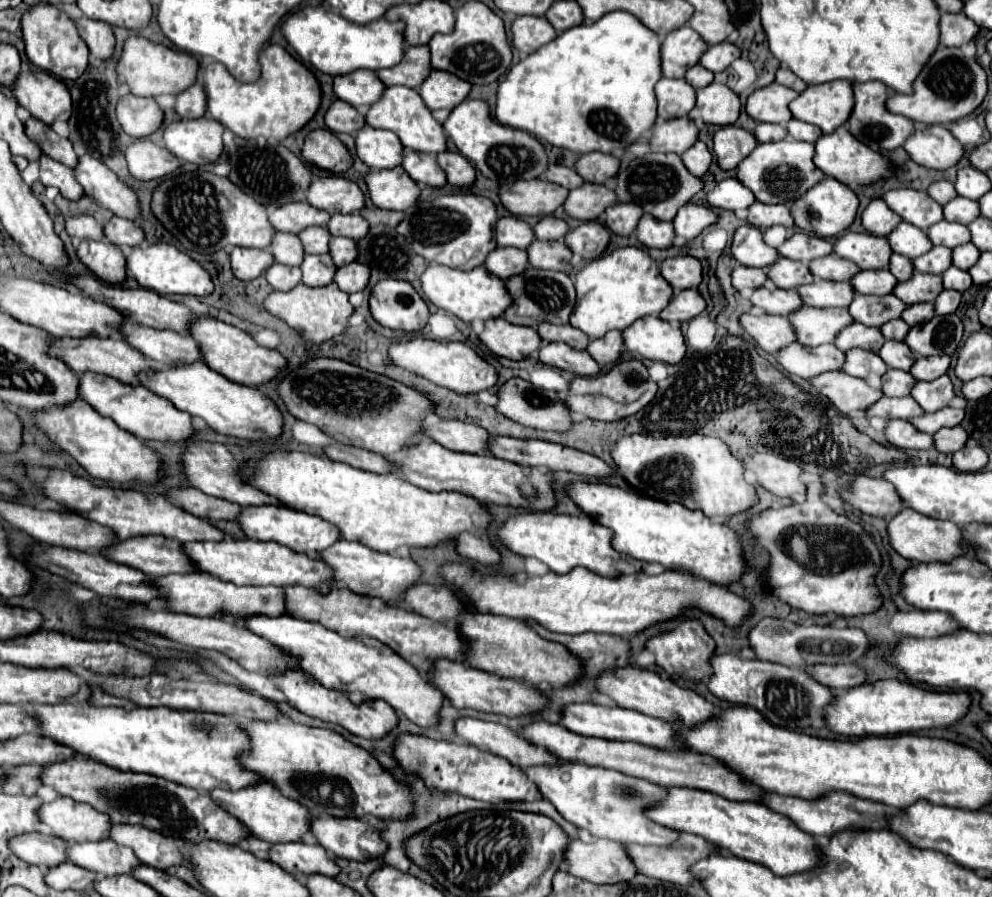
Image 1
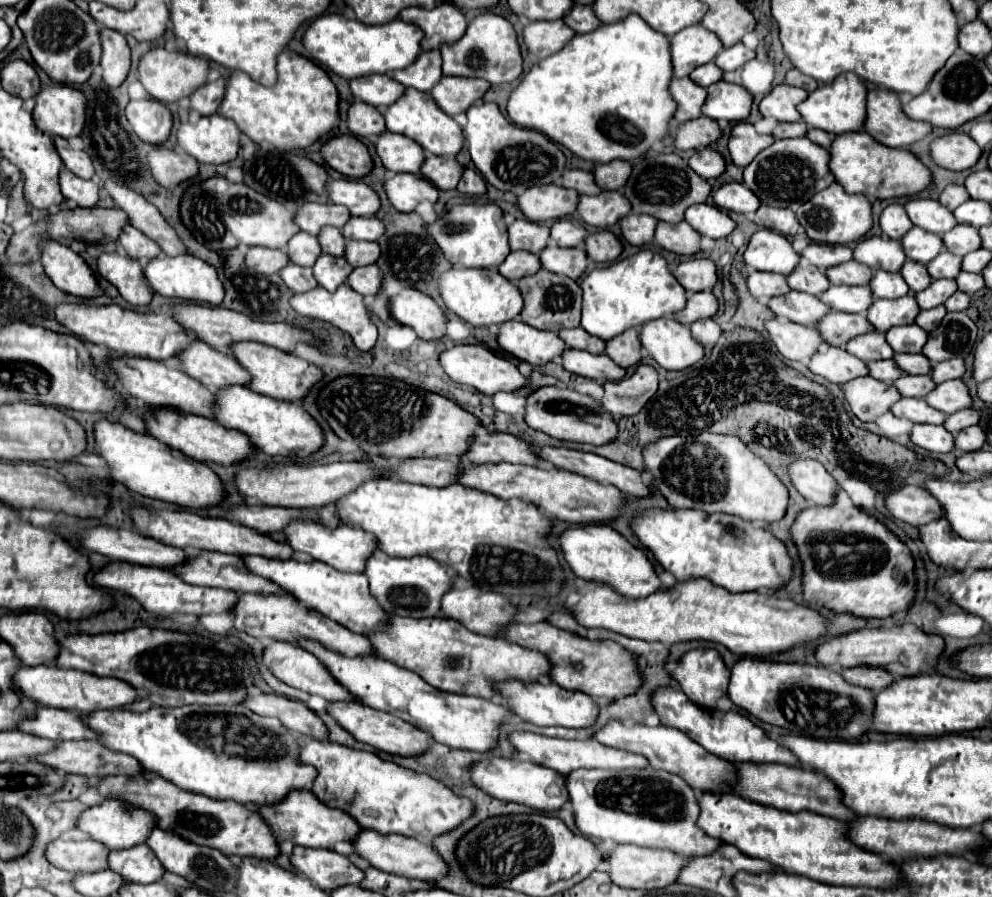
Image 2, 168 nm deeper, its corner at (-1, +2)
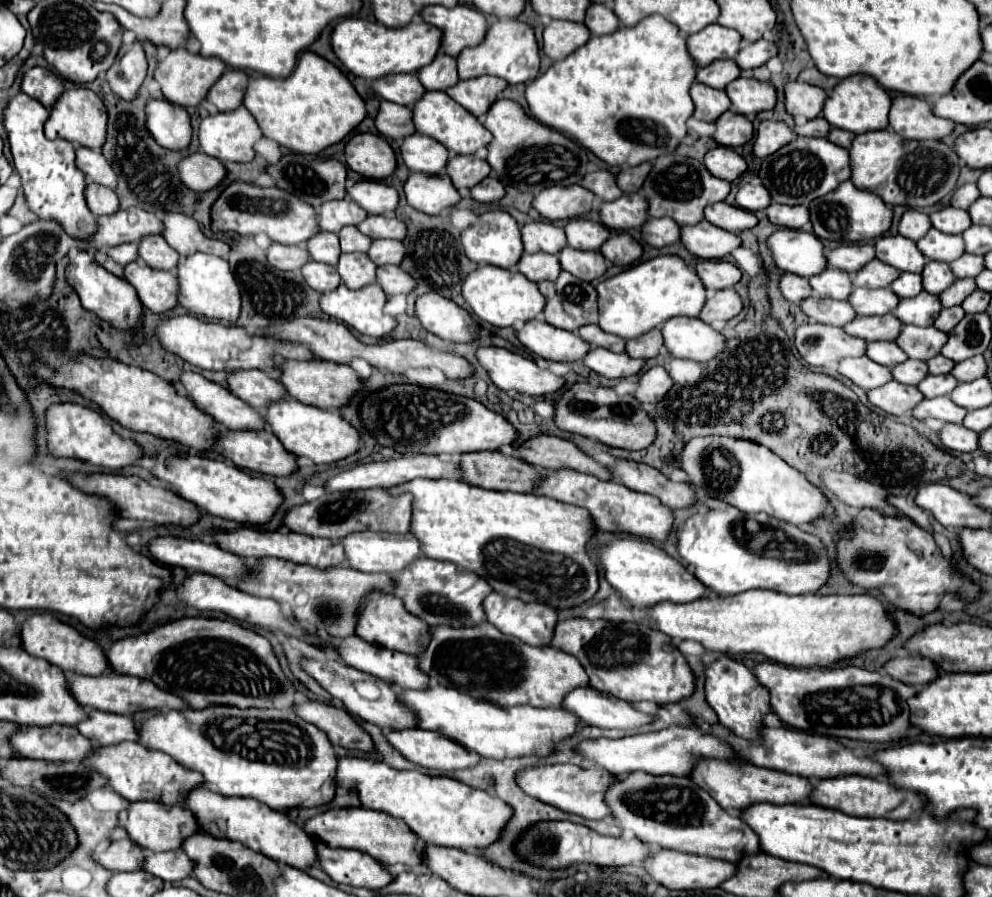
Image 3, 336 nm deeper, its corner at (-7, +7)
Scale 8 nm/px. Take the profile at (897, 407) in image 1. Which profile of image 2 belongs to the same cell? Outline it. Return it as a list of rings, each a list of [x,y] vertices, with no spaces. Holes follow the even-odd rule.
[[[900,398],[892,408],[894,416],[908,418],[912,422],[924,422],[924,424],[942,424],[944,414],[940,410],[930,408],[924,398]]]

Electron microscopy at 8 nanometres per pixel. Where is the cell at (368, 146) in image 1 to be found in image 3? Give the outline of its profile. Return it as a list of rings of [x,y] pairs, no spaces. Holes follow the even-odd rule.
[[[420,133],[406,137],[400,145],[400,153],[410,171],[420,171],[426,175],[438,175],[448,163],[448,149],[436,139]]]

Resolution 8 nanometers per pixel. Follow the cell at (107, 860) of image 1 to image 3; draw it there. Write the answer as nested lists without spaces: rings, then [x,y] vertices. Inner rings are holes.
[[[182,849],[166,851],[166,853],[150,853],[146,851],[144,871],[162,881],[180,881],[194,875],[194,861],[186,857]]]

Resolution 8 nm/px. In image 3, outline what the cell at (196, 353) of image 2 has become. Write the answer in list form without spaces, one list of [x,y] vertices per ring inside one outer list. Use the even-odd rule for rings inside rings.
[[[258,369],[232,371],[228,373],[228,383],[230,383],[230,391],[242,401],[246,401],[250,407],[254,407],[256,411],[262,411],[268,407],[268,403],[286,397],[284,385],[278,379]]]

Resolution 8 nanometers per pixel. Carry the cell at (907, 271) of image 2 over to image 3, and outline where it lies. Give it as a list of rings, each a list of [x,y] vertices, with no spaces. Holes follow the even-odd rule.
[[[928,261],[926,267],[924,267],[924,271],[922,271],[922,285],[932,295],[940,295],[954,281],[956,281],[956,277],[954,277],[950,265],[942,263],[942,261]]]

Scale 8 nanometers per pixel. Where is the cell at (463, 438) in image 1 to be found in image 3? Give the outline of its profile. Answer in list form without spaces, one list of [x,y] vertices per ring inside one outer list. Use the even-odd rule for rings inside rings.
[[[540,435],[516,449],[516,453],[530,465],[534,467],[544,467],[544,469],[572,469],[578,473],[590,473],[598,479],[612,481],[614,473],[610,471],[608,465],[592,459],[586,455],[580,447],[576,447],[572,441],[552,437],[552,435]]]

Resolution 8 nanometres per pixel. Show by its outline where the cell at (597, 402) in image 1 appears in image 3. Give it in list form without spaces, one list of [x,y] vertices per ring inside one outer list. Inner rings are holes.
[[[652,367],[650,371],[646,371],[640,377],[638,383],[638,391],[634,393],[634,397],[640,403],[658,403],[664,399],[664,395],[674,387],[672,377],[668,375],[668,371],[664,367]]]

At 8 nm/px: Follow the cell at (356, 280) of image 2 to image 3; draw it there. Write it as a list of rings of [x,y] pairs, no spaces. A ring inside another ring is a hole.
[[[386,265],[386,267],[378,267],[378,279],[376,279],[382,289],[386,291],[386,295],[408,295],[416,289],[416,281],[412,275],[406,275],[406,271],[402,271],[396,265]]]

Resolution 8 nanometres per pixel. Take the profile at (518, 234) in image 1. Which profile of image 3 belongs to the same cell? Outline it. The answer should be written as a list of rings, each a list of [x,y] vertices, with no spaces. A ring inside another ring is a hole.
[[[532,221],[522,227],[522,241],[526,253],[552,253],[558,255],[566,247],[566,235],[562,227],[546,221]]]

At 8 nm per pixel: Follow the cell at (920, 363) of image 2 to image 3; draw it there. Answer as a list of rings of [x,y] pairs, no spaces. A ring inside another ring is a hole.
[[[936,355],[934,359],[928,361],[928,371],[930,371],[930,375],[946,375],[946,373],[952,371],[954,365],[956,365],[954,361],[950,361],[950,359],[942,357],[942,355]]]

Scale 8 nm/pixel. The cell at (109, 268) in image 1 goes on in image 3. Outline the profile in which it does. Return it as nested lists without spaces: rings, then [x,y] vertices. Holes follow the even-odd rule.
[[[134,261],[126,265],[124,277],[138,291],[142,305],[152,313],[162,315],[178,305],[178,277],[174,271],[166,273]]]

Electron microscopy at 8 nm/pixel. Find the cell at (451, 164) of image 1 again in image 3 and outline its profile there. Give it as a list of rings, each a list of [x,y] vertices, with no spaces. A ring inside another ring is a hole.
[[[486,177],[482,183],[478,183],[476,187],[470,189],[472,199],[478,203],[492,203],[492,201],[500,201],[506,191],[504,191],[504,183],[498,177]]]

